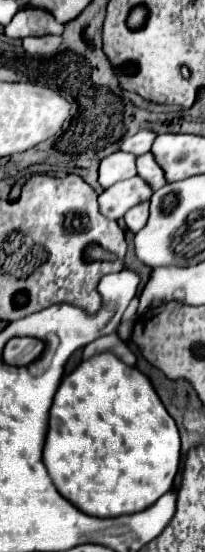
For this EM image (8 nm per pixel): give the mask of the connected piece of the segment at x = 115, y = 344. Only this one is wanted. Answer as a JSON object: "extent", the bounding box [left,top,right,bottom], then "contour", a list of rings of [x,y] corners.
{"extent":[83,335,135,365],"contour":[[[105,335],[105,337],[99,337],[95,341],[91,341],[85,349],[83,349],[83,359],[91,359],[99,353],[107,353],[111,351],[115,357],[119,357],[125,365],[135,365],[135,355],[127,349],[127,345],[119,339],[119,335]]]}

